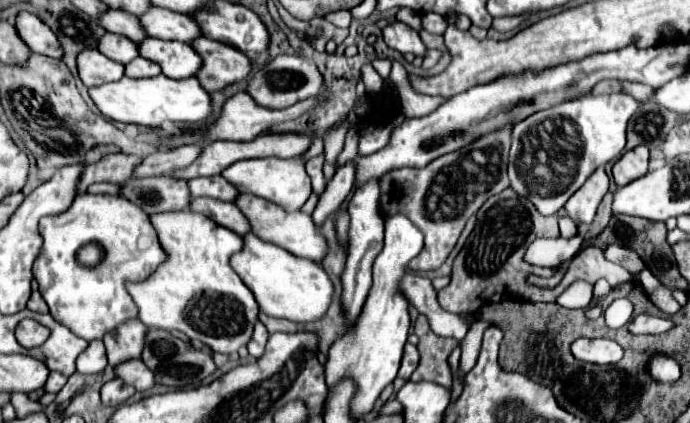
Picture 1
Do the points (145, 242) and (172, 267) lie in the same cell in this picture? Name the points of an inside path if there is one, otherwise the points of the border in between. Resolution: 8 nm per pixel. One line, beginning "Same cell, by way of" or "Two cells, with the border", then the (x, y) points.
Two cells, with the border (139, 311), (126, 285), (128, 283), (144, 282), (167, 260), (167, 255), (163, 246), (161, 246), (158, 232), (152, 225), (151, 215)

